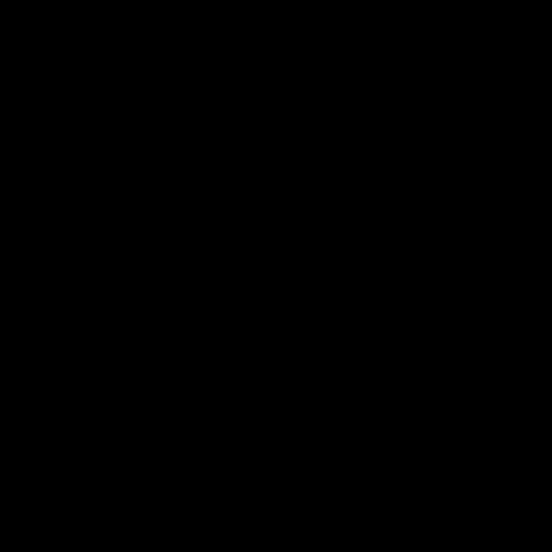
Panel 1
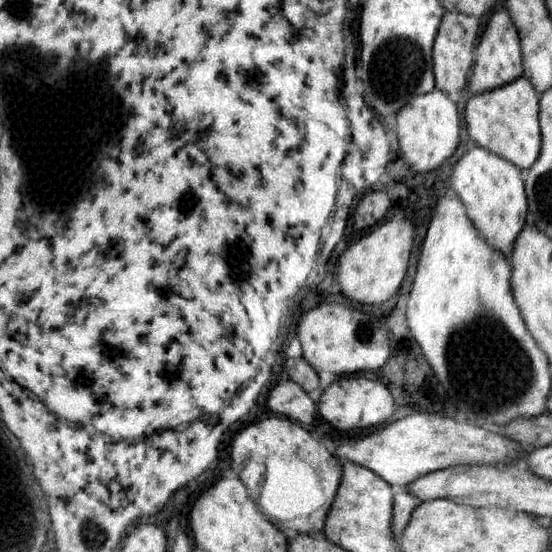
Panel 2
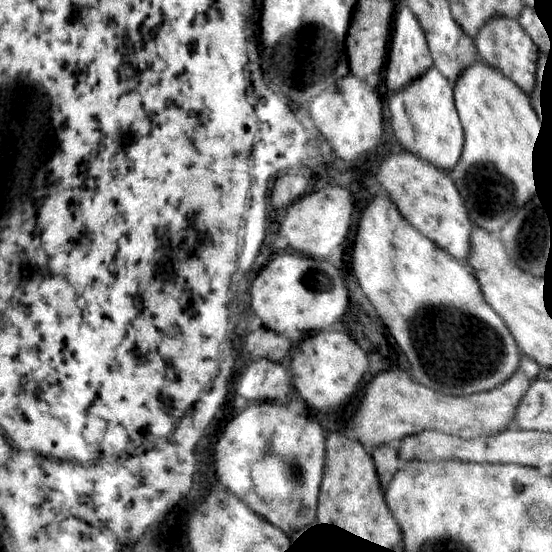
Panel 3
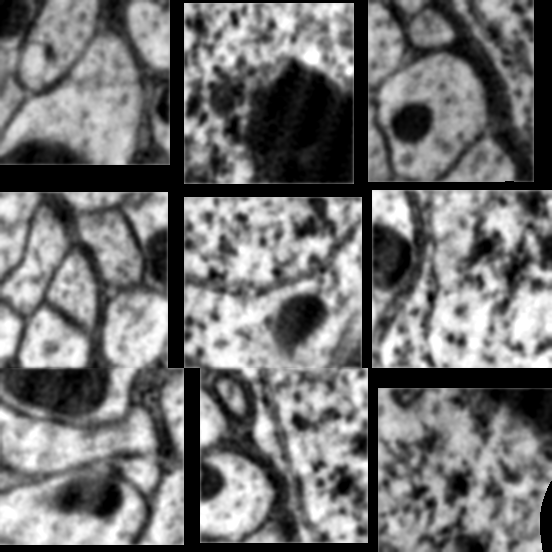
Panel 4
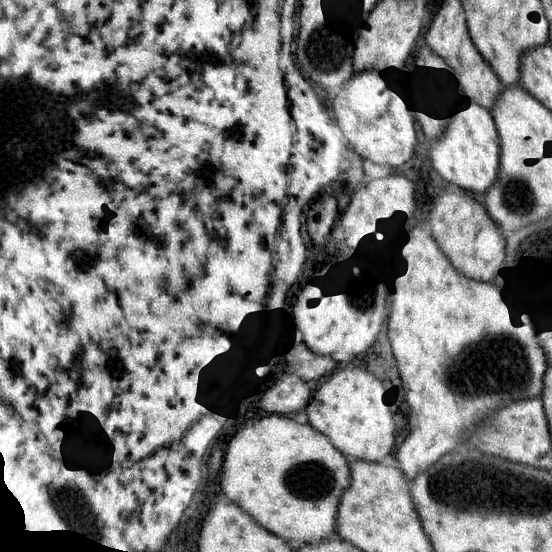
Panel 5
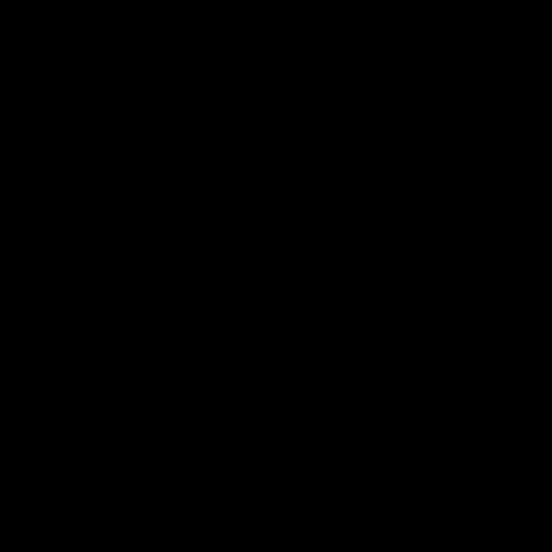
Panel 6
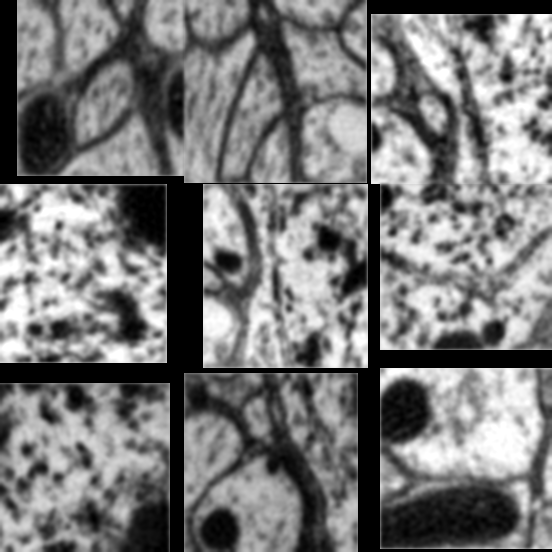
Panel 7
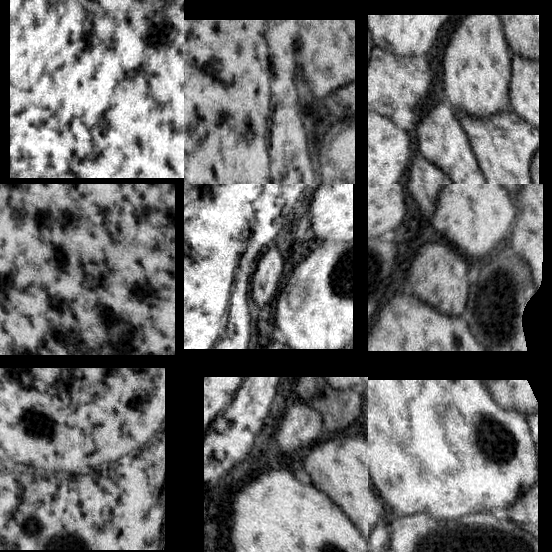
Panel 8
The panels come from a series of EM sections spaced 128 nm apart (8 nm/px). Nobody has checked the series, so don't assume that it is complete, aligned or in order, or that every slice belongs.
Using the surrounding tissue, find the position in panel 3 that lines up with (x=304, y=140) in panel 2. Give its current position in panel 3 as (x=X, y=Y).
(x=217, y=135)

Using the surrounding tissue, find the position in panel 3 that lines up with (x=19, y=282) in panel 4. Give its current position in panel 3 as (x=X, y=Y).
(x=460, y=59)

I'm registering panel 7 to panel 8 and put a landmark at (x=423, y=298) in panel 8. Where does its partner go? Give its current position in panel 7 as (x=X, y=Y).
(x=112, y=138)

